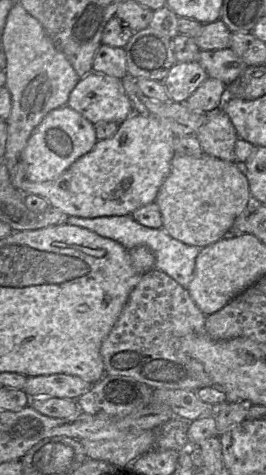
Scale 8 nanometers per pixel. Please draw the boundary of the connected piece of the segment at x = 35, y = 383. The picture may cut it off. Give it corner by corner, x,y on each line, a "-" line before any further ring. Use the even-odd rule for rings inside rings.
51,374
27,377
23,390
31,399
56,397
77,400
93,385
78,376

